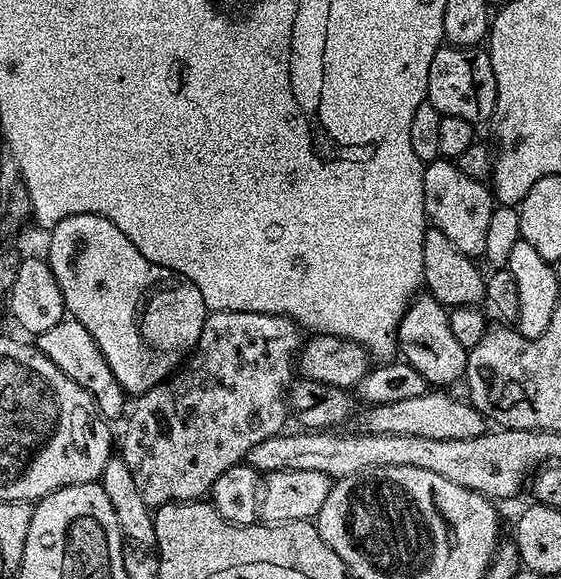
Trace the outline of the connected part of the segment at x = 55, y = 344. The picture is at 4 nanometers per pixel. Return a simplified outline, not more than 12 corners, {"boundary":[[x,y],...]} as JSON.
{"boundary":[[66,317],[35,346],[113,421],[127,396],[95,337]]}

